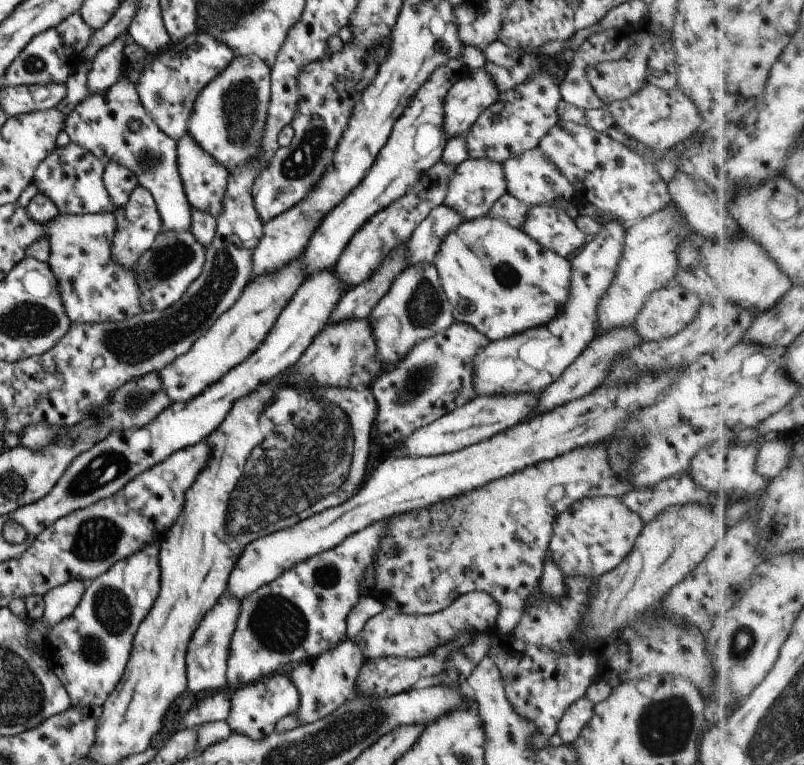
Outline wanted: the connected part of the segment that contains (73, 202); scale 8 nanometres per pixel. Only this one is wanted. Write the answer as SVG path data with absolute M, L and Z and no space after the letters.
M70 141L68 146L56 147L52 154L38 164L34 170L33 182L39 192L56 204L59 214L113 213L117 208L104 188L104 170L105 166L102 166L102 162L94 154Z

